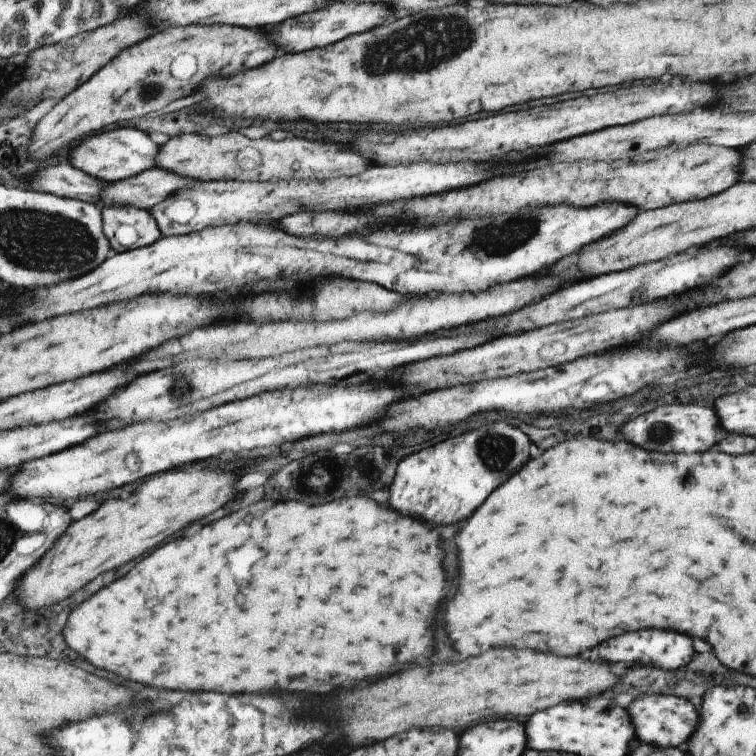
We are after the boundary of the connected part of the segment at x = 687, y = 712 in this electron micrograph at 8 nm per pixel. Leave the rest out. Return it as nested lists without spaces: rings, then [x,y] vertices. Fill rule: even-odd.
[[[642,695],[627,707],[636,728],[637,740],[660,748],[686,746],[699,725],[696,703],[676,695]]]

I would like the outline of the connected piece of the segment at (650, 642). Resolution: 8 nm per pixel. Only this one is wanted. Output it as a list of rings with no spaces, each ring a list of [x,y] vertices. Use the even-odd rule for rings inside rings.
[[[638,630],[638,632],[628,632],[618,638],[610,638],[602,642],[598,646],[598,652],[604,663],[637,662],[638,665],[652,665],[657,669],[675,671],[692,660],[694,656],[692,646],[694,646],[692,638],[686,634],[678,634],[670,630]]]

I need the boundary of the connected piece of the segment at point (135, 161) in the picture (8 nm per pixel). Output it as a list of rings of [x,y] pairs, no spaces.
[[[113,126],[99,134],[82,139],[80,144],[71,150],[69,162],[91,177],[113,183],[156,167],[155,158],[158,149],[159,146],[145,132],[130,127]]]

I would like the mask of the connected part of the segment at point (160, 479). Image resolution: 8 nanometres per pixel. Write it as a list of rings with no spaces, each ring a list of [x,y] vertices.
[[[190,466],[148,478],[132,498],[108,500],[94,514],[71,522],[68,530],[56,540],[56,548],[50,548],[48,554],[40,558],[40,564],[15,582],[17,602],[30,610],[58,604],[96,576],[144,556],[180,532],[182,526],[186,528],[224,506],[232,496],[232,486],[234,478],[228,472],[208,468],[192,470]]]

